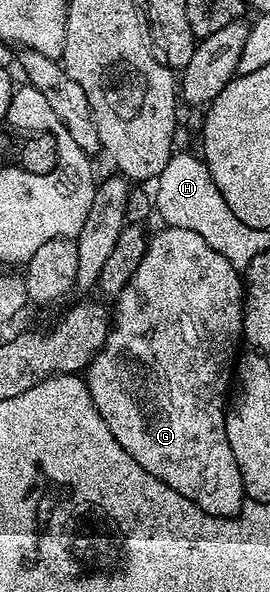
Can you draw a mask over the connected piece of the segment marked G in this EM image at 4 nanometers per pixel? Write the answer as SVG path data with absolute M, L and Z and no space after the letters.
M169 226L161 227L161 232L151 233L148 236L148 249L138 266L138 270L132 275L132 283L129 287L121 290L115 297L116 312L114 308L114 319L111 321L108 337L104 343L104 349L88 363L86 369L86 383L88 393L110 434L154 478L166 482L178 494L196 501L197 506L206 510L206 514L211 516L236 516L242 505L245 503L244 479L238 470L238 462L234 458L234 450L230 450L230 442L226 438L226 401L228 396L228 383L234 380L234 365L238 360L236 347L241 347L244 335L244 294L246 291L245 281L241 273L225 257L214 250L214 247L207 244L202 235L195 233L192 229L180 229Z

